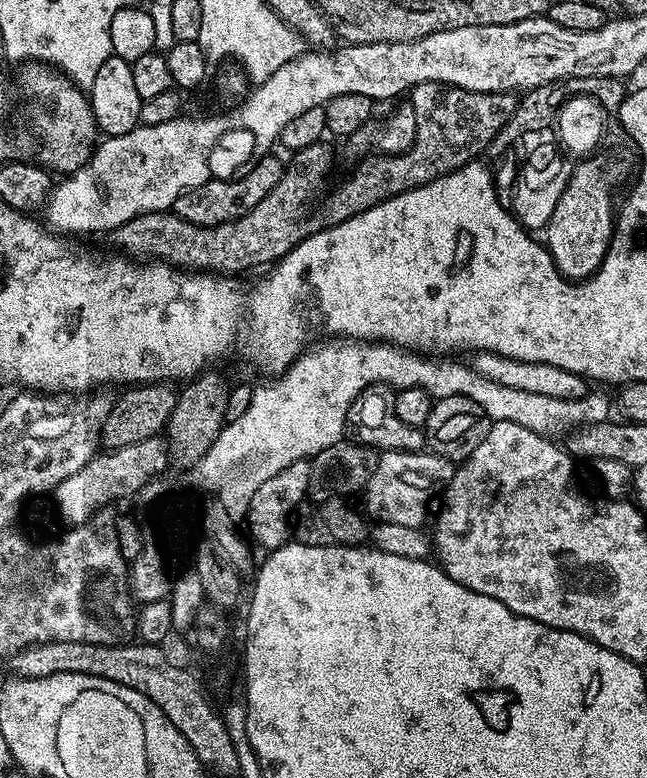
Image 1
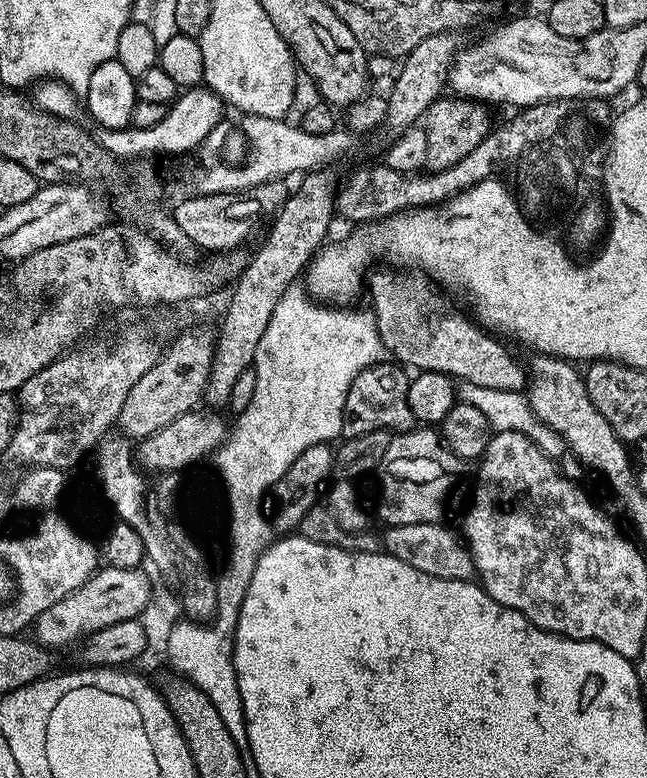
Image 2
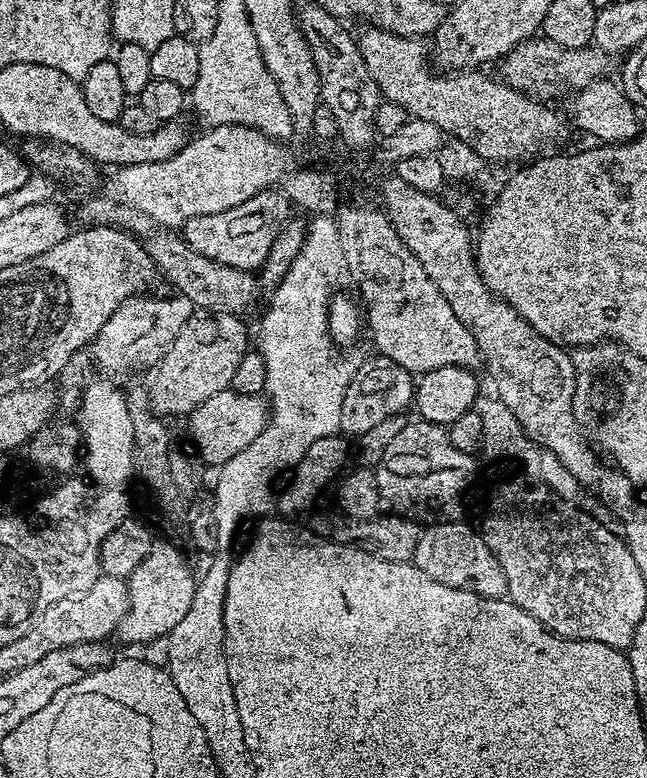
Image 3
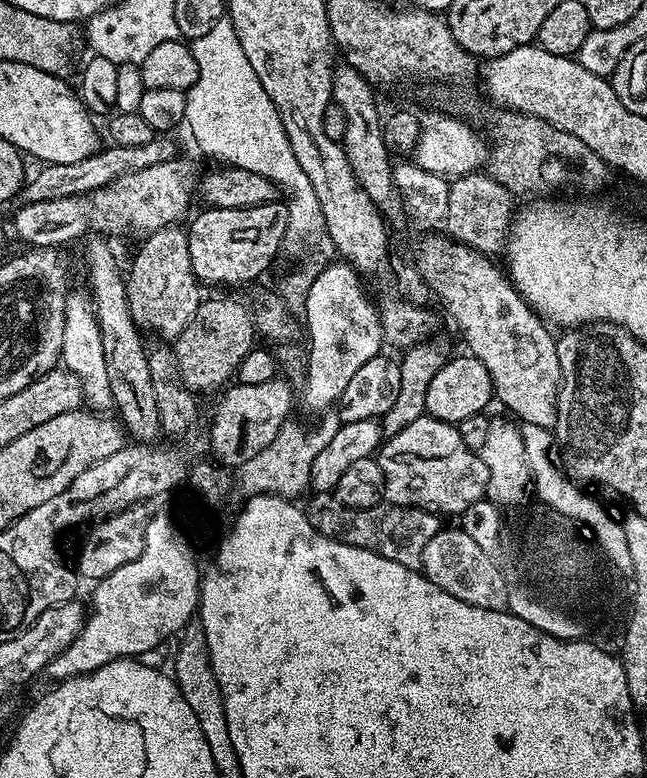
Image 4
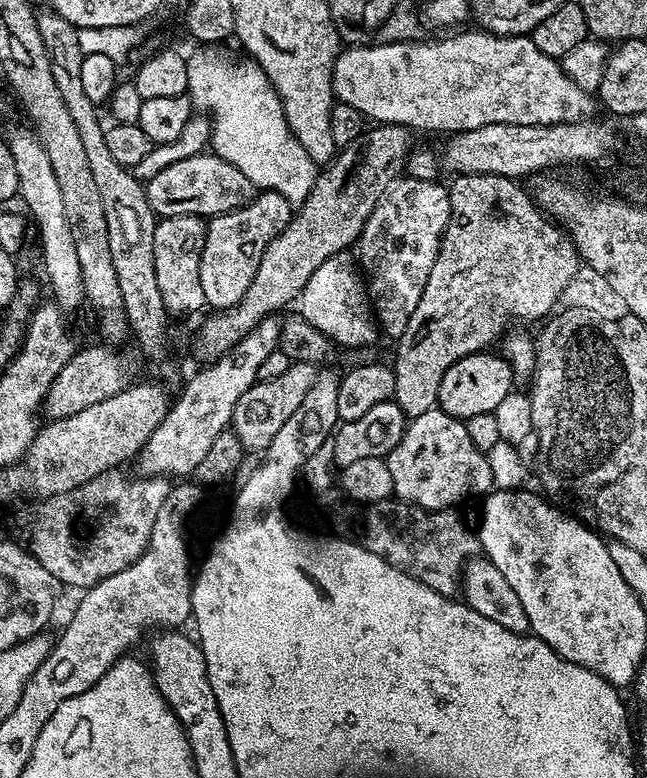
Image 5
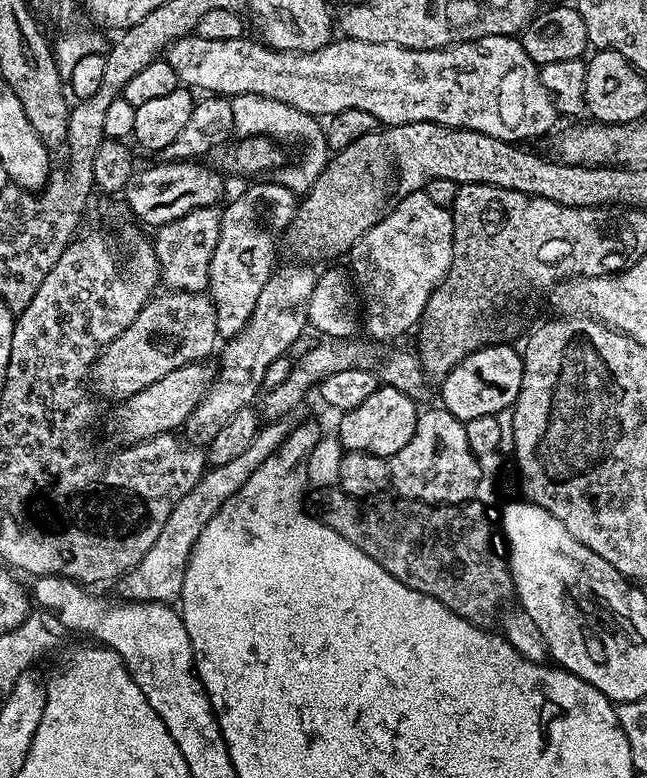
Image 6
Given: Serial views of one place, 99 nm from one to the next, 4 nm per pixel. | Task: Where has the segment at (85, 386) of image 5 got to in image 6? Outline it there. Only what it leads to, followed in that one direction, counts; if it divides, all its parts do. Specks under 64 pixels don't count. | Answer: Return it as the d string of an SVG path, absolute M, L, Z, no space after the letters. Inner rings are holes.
M168 290L165 293L165 296L153 295L138 314L136 321L126 330L122 330L122 334L118 334L114 342L104 347L104 351L101 352L90 373L91 383L94 388L96 383L95 391L101 397L102 395L120 396L119 398L133 396L138 394L138 390L146 390L150 382L158 382L158 378L166 378L170 370L178 370L178 366L207 361L208 355L214 350L217 351L216 311L211 295L207 291L173 292Z

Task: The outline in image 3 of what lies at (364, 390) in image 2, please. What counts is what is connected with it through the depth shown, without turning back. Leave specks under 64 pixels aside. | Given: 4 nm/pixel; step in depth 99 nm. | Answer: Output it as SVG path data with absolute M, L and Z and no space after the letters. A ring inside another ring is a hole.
M372 354L369 360L361 359L356 373L350 378L350 386L346 386L346 398L342 398L340 411L340 432L348 438L359 438L366 434L366 430L378 426L378 422L386 422L386 418L407 413L413 400L413 373L390 358Z

